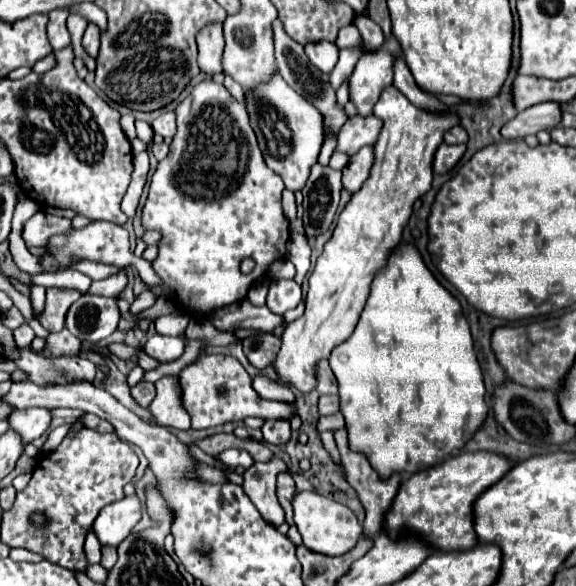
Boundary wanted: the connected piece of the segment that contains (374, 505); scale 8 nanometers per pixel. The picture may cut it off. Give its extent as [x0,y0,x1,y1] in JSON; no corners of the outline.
[335,428,401,536]

